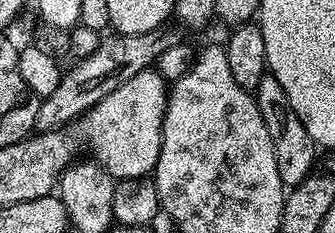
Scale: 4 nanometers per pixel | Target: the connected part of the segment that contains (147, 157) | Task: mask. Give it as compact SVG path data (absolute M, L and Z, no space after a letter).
M146 70L125 80L107 98L76 121L77 136L85 140L88 155L114 181L148 177L157 166L161 149L163 118L169 101L167 82L156 70Z

